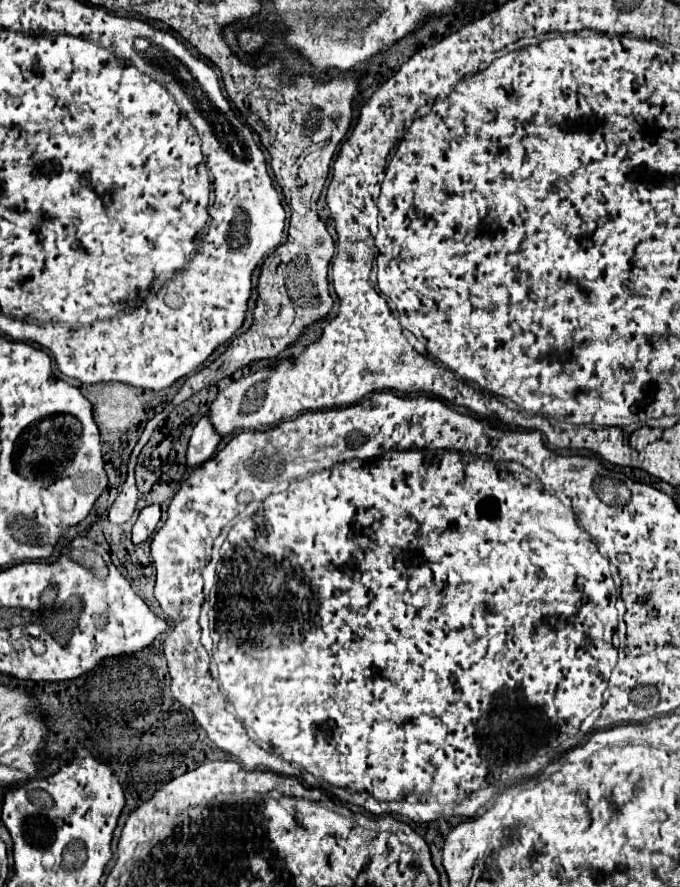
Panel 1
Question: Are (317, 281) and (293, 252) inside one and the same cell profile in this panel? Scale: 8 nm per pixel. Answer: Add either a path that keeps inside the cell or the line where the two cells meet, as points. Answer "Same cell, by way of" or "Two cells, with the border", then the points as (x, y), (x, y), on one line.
Same cell, by way of (312, 252)

